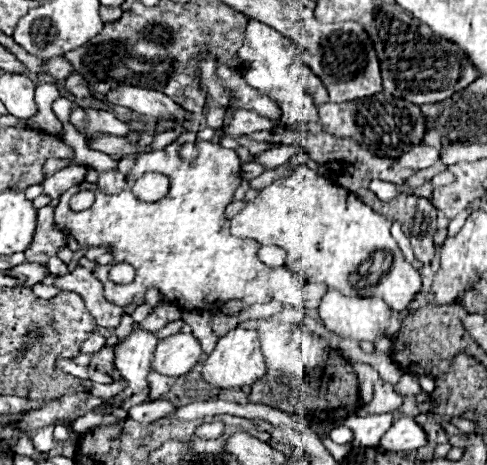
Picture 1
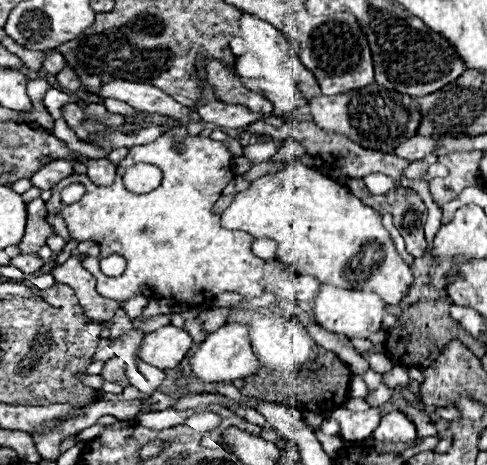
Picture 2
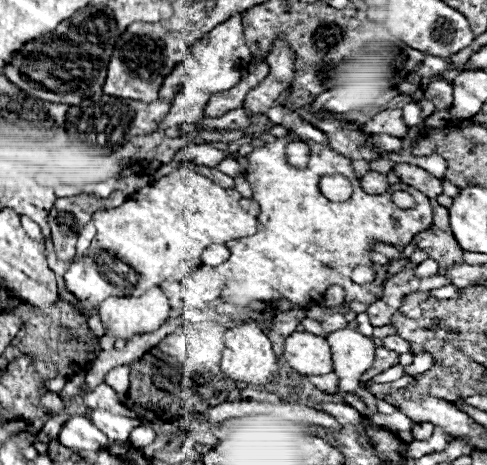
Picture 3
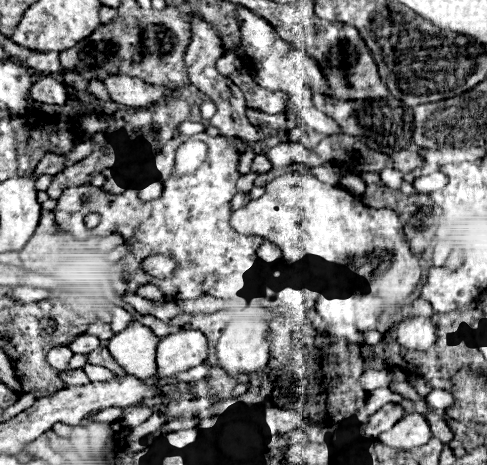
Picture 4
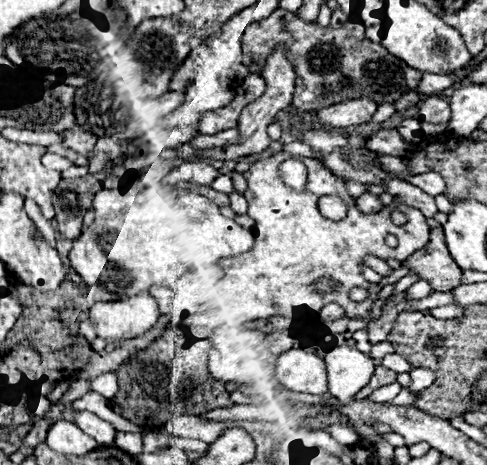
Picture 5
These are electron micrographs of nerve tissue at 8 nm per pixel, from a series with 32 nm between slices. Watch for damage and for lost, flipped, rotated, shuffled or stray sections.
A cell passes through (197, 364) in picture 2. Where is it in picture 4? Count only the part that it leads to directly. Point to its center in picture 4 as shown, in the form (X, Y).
(244, 349)

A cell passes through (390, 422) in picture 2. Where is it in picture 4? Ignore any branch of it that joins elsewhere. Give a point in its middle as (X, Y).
(414, 431)

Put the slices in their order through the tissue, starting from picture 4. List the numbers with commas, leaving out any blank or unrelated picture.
4, 5, 3, 1, 2

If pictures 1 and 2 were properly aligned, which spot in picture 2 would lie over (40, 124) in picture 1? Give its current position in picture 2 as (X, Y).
(31, 116)

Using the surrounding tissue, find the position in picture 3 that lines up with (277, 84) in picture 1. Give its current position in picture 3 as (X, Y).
(209, 84)

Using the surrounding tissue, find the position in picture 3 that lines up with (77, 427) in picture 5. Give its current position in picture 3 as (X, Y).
(89, 422)

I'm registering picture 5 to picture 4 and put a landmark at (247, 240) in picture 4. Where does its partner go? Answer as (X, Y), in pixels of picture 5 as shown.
(235, 259)

